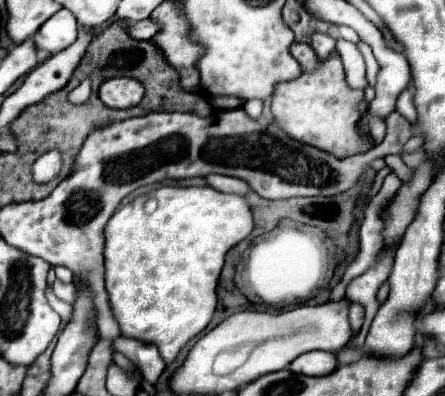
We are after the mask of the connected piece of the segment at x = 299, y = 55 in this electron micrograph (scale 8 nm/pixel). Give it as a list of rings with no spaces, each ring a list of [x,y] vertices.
[[[293,43],[289,51],[299,61],[303,71],[297,79],[281,81],[275,85],[271,101],[271,113],[275,117],[275,123],[285,129],[285,133],[295,141],[313,145],[321,151],[333,153],[335,157],[349,157],[371,149],[373,141],[361,139],[361,135],[357,133],[357,123],[361,119],[357,103],[363,99],[363,91],[351,89],[347,85],[341,55],[335,51],[327,59],[319,59],[313,47],[307,43]]]

